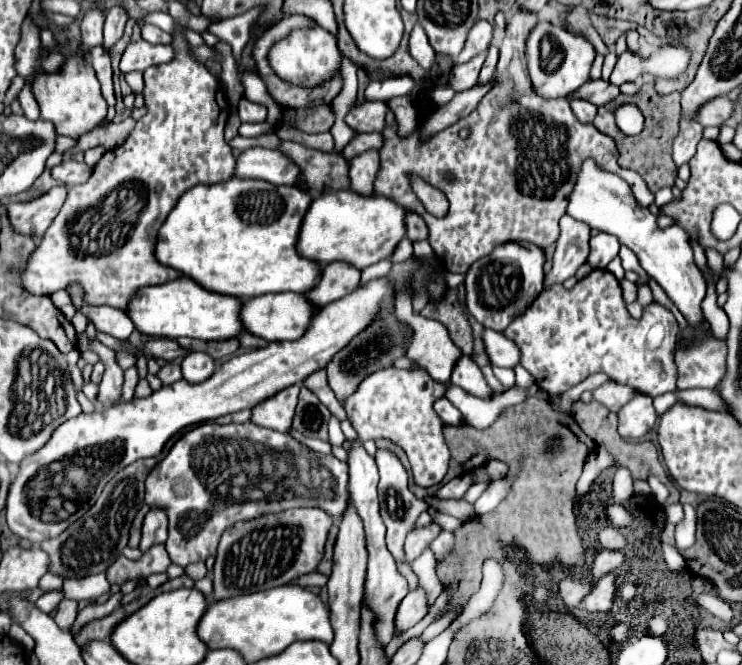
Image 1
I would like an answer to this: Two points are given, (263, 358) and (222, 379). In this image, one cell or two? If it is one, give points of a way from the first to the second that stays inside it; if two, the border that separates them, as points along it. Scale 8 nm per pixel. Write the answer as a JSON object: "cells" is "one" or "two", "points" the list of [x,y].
{"cells":"one","points":[[257,358]]}

